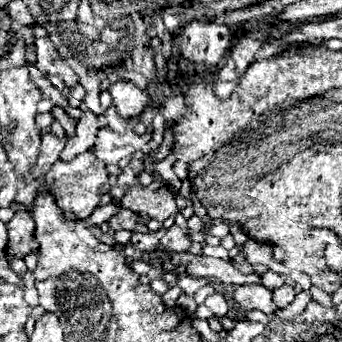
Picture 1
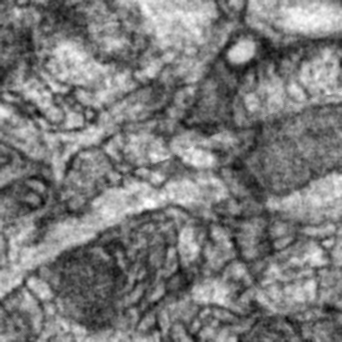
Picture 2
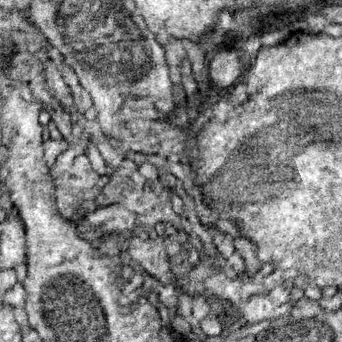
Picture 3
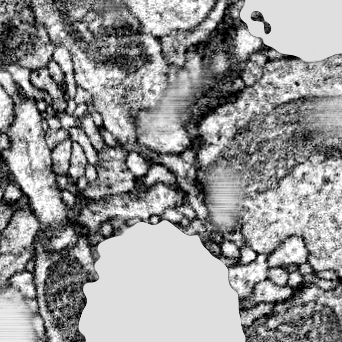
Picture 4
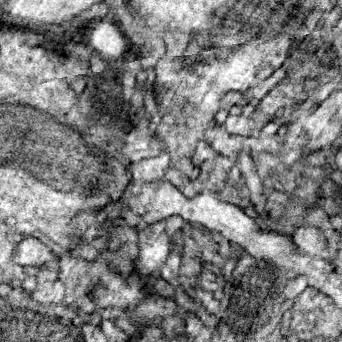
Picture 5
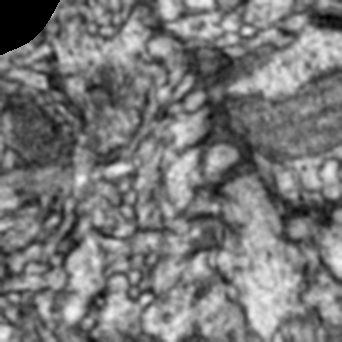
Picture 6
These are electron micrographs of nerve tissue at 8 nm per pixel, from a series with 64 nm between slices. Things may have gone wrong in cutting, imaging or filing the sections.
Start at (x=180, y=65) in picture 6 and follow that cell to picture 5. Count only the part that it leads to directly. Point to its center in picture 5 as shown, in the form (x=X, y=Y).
(x=115, y=282)

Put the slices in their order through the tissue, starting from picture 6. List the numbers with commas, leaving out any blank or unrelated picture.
6, 2, 5, 4, 3, 1

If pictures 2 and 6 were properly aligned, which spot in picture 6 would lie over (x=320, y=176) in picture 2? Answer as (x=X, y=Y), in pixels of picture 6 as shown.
(x=278, y=95)

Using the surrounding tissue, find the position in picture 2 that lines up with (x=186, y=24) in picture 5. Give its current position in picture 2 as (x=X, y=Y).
(x=159, y=31)

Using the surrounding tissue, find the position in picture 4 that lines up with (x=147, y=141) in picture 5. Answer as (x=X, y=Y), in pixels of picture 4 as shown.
(x=172, y=136)

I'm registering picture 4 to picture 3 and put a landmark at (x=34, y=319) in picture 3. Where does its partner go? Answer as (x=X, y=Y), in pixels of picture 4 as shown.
(x=37, y=303)

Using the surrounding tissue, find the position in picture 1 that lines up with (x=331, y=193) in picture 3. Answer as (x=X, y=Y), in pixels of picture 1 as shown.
(x=319, y=209)

